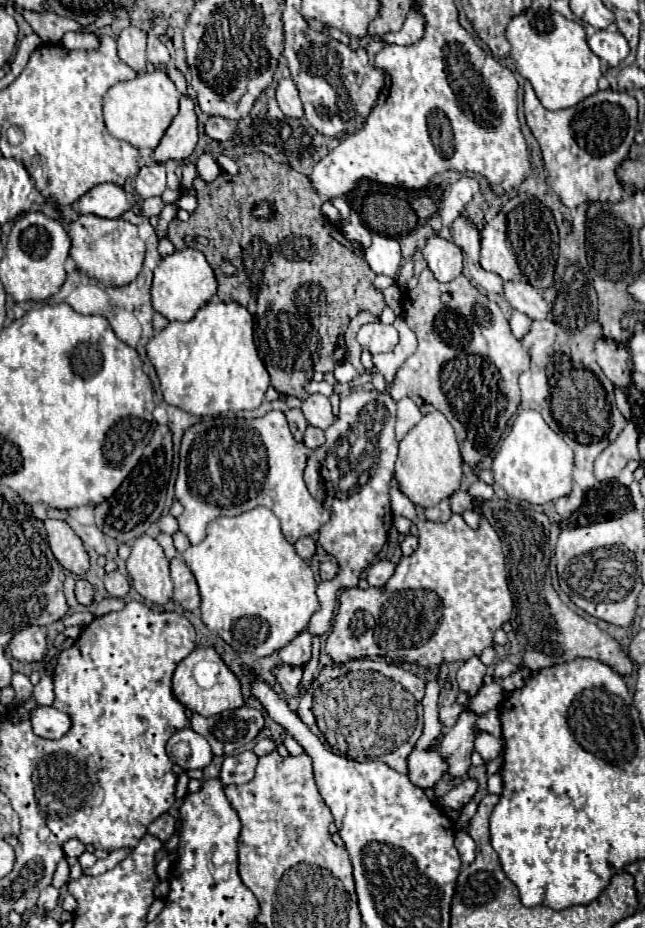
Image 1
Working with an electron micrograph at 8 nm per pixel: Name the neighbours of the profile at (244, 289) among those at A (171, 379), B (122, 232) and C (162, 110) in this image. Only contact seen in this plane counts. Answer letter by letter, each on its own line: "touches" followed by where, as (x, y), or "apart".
A: touches (234, 302)
B: apart
C: apart

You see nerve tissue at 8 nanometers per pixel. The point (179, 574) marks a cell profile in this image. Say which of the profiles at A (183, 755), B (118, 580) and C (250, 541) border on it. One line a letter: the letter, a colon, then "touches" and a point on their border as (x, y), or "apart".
A: apart
B: apart
C: touches (195, 579)

